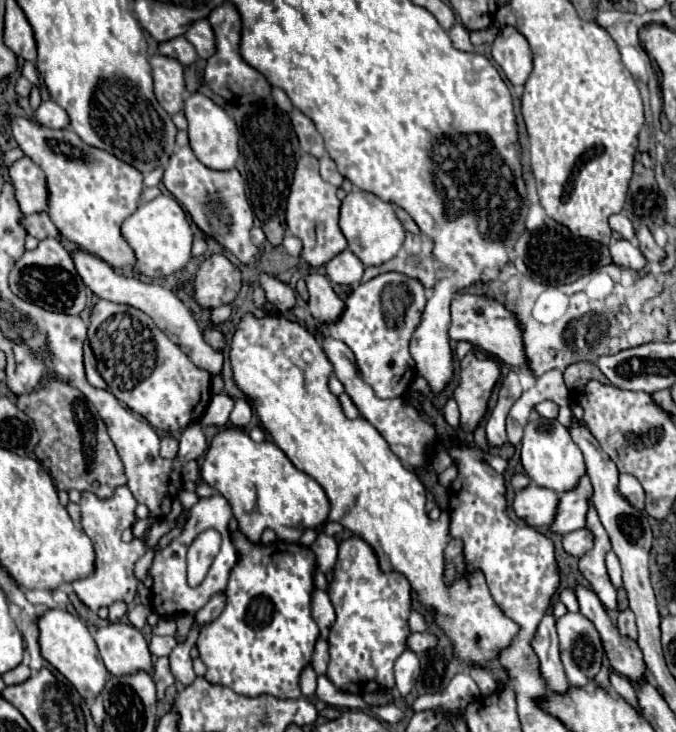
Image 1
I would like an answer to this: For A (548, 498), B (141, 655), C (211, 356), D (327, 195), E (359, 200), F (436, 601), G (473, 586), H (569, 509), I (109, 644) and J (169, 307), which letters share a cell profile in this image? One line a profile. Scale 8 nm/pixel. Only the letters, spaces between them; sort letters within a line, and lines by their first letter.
A
B I
C J
D
E
F G
H

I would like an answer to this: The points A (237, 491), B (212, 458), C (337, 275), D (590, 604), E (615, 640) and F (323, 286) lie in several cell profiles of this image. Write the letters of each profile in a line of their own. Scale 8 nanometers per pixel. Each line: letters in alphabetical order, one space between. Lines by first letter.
A B
C
D E
F

